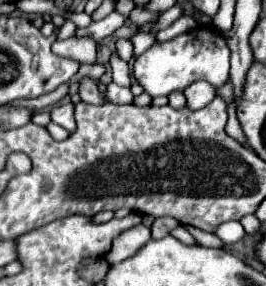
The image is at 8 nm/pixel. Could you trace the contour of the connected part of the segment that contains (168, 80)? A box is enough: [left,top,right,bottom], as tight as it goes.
[133,26,229,96]

